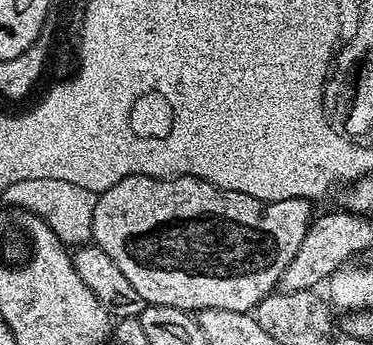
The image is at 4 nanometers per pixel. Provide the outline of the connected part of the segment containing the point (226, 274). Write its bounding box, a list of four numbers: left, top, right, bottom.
[91,176,313,314]

